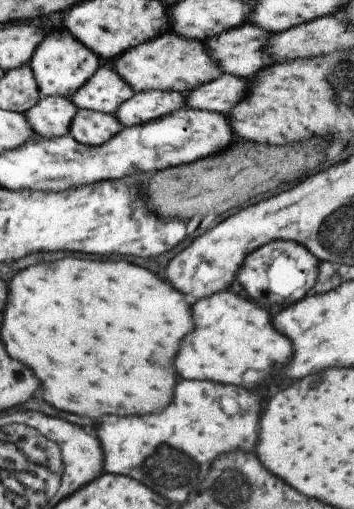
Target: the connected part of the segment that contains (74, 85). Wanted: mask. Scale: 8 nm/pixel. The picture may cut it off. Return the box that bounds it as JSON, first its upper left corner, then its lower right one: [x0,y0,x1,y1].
[29,29,101,97]

